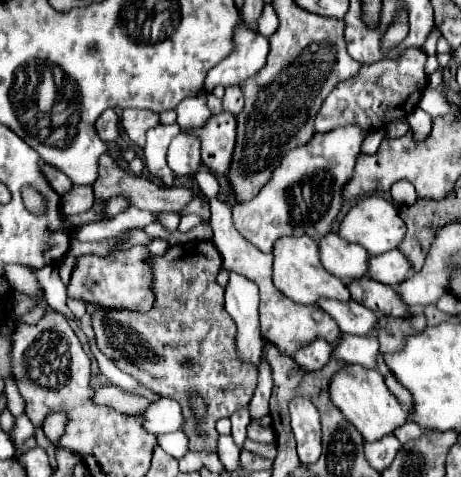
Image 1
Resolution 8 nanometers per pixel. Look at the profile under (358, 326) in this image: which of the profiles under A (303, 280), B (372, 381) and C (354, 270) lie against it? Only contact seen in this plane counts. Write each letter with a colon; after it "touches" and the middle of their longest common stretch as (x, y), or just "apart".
A: touches (332, 298)
B: apart
C: apart

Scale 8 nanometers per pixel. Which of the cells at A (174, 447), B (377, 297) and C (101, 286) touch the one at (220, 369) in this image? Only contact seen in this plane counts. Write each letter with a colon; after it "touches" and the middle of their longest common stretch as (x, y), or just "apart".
A: touches (187, 438)
B: apart
C: touches (150, 288)

